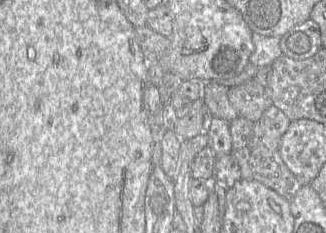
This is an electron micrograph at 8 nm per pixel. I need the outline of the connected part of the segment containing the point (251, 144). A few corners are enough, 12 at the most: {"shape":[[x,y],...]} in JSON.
{"shape":[[275,105],[230,122],[242,179],[292,201],[302,187],[280,156],[291,120]]}

